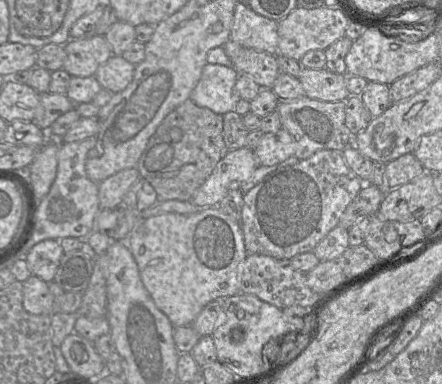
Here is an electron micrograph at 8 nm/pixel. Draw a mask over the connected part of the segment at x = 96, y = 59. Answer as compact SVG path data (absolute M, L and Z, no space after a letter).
M104 35L69 39L64 44L66 52L63 68L71 76L88 77L112 55L112 49Z

